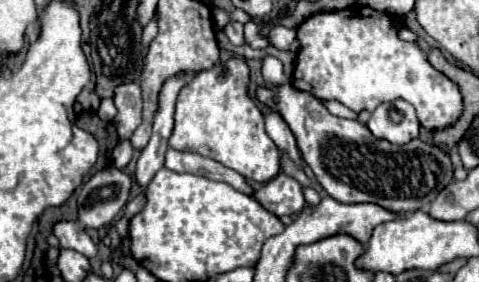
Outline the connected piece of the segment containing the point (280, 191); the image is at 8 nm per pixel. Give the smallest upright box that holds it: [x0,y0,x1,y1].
[253,174,305,216]

